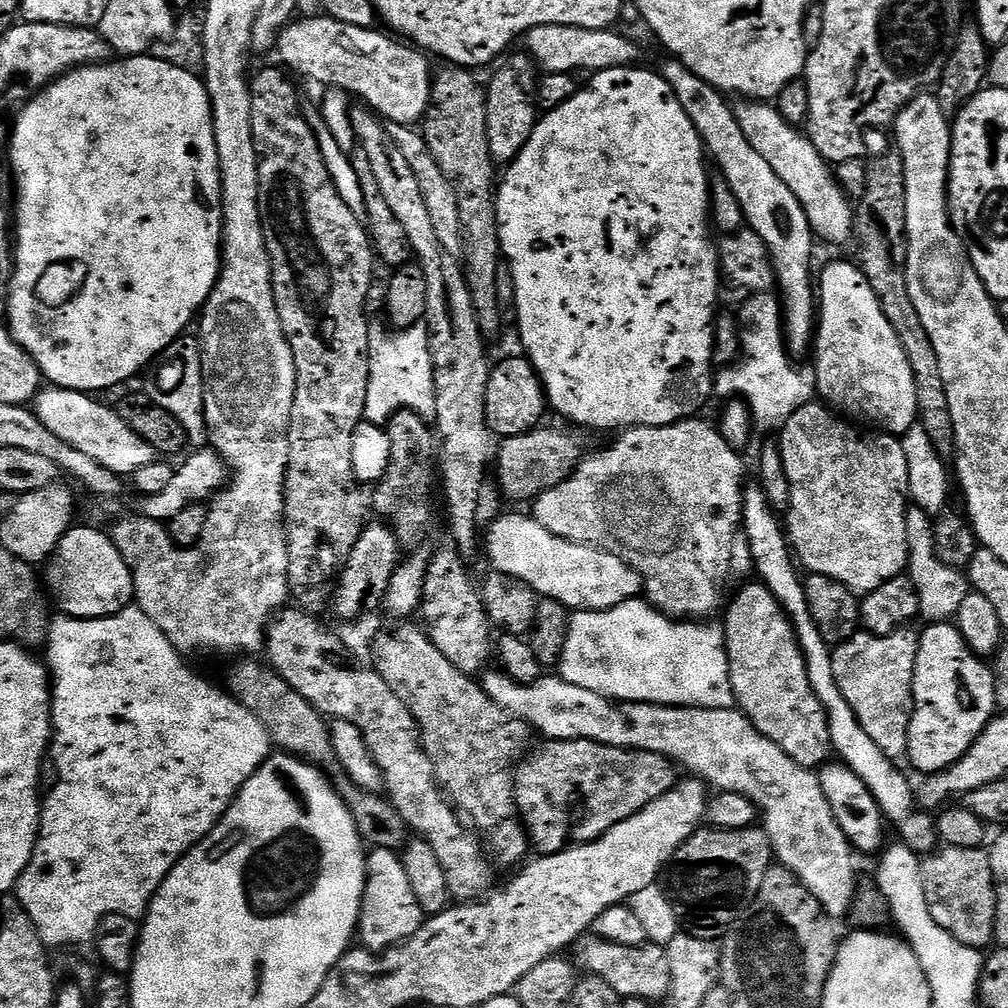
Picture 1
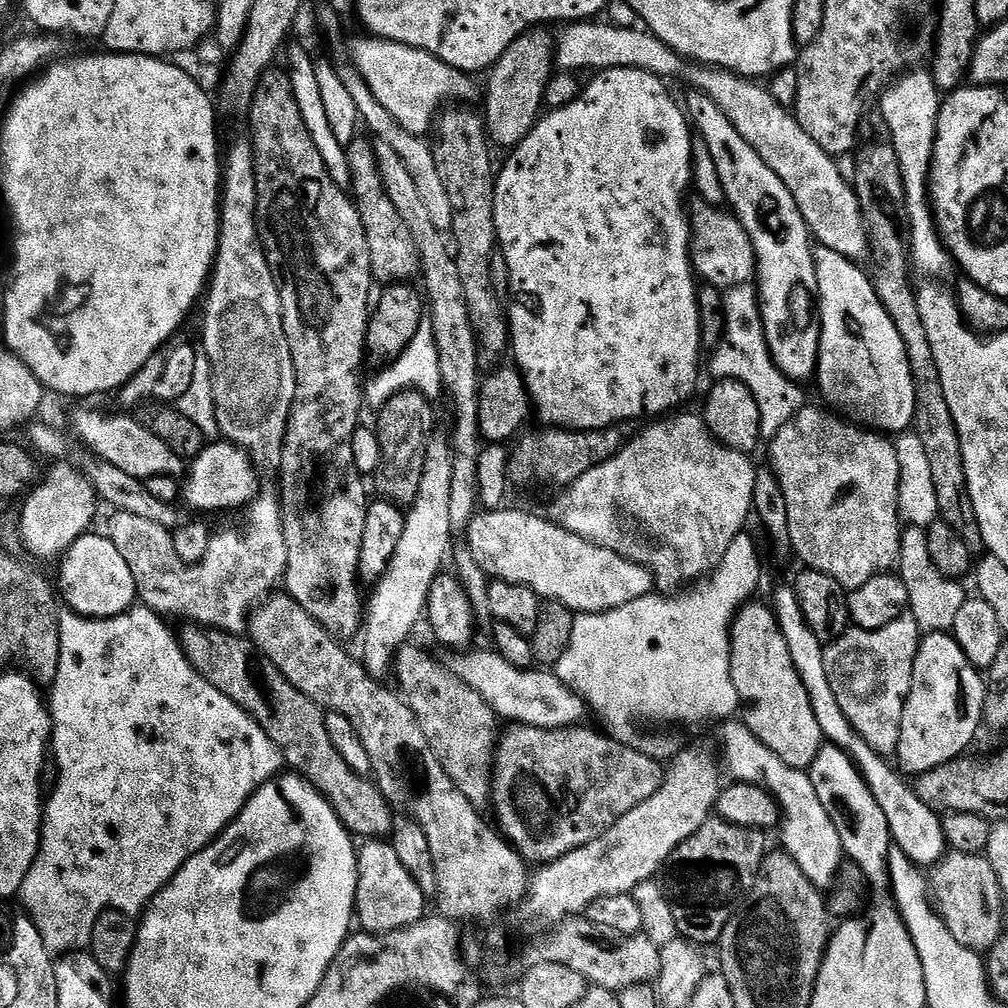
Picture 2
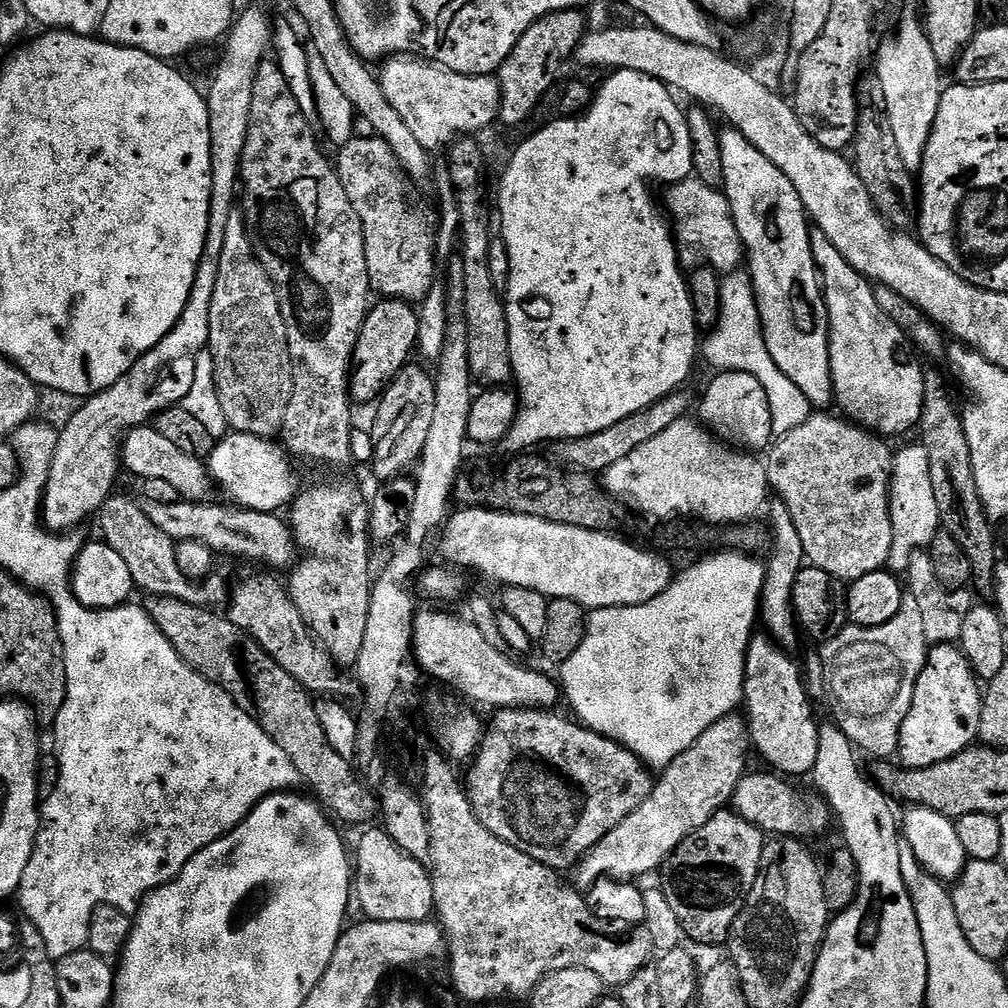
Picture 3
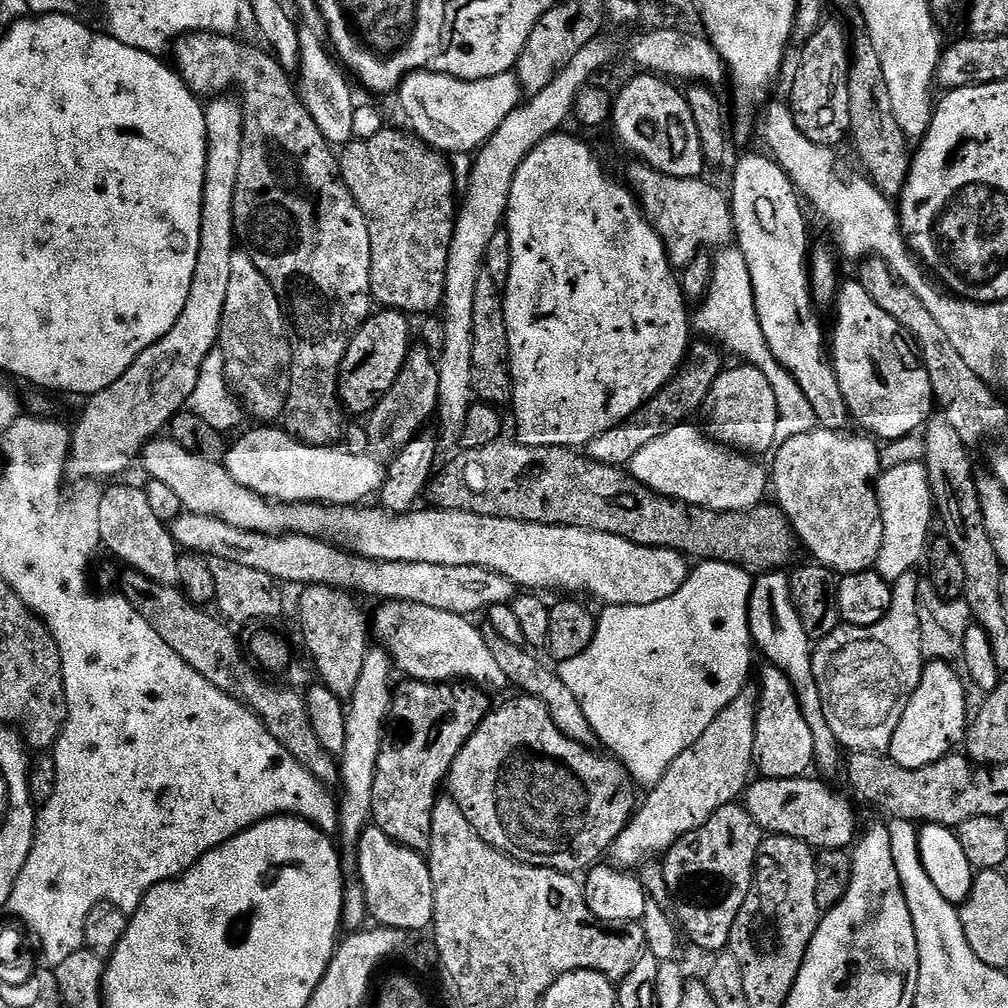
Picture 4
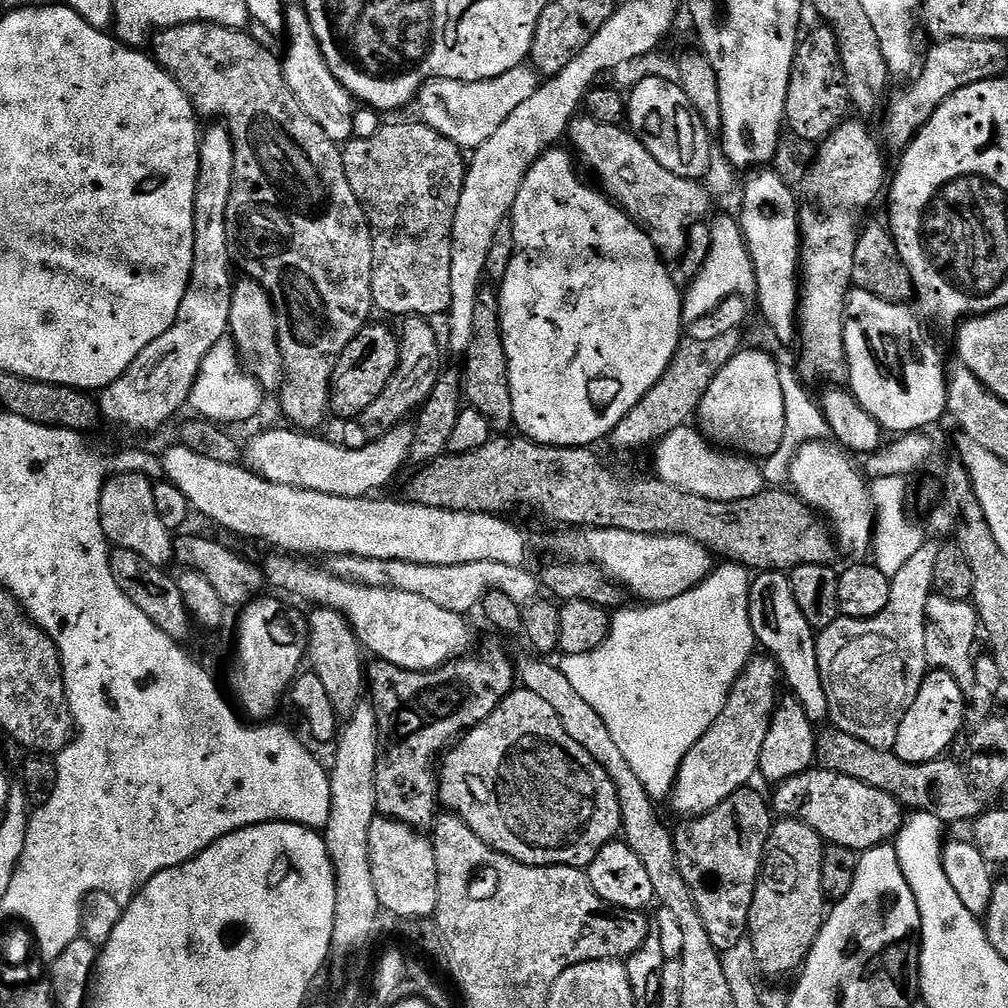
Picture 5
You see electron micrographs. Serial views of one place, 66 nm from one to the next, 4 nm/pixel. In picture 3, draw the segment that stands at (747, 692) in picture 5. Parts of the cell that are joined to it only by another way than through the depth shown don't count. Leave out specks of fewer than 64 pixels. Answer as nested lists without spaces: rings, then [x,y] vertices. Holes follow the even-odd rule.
[[[743,715],[724,716],[718,722],[714,722],[710,730],[703,732],[689,748],[678,754],[678,758],[674,758],[674,762],[670,762],[668,768],[659,773],[658,779],[653,783],[650,798],[646,798],[646,802],[642,802],[638,810],[634,810],[634,814],[618,822],[618,826],[614,826],[610,834],[606,834],[581,858],[575,869],[575,883],[581,889],[587,890],[594,882],[605,878],[632,882],[637,879],[635,876],[644,876],[652,871],[655,873],[682,841],[731,801],[738,782],[746,775],[746,769],[749,767],[748,752],[750,756],[748,721]]]

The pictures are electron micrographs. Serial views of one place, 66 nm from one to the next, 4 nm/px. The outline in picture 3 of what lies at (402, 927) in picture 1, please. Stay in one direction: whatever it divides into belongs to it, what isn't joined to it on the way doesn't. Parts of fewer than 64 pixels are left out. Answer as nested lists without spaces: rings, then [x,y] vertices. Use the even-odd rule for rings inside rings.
[[[372,826],[360,836],[354,848],[354,900],[360,903],[363,915],[378,922],[419,922],[433,915],[432,877],[423,863],[410,858],[384,833],[383,827]]]

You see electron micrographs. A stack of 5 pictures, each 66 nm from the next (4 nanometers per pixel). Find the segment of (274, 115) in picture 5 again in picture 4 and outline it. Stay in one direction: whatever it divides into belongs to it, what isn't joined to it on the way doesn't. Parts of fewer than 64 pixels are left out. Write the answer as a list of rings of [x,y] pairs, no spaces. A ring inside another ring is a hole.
[[[188,32],[174,41],[171,45],[170,53],[172,52],[173,58],[176,59],[174,61],[176,71],[179,72],[188,89],[191,92],[195,92],[197,97],[215,98],[227,93],[231,84],[237,84],[240,87],[238,99],[240,101],[240,109],[244,115],[244,129],[242,130],[242,160],[238,162],[238,184],[234,190],[234,230],[236,231],[239,247],[248,255],[250,262],[254,262],[254,266],[258,266],[258,270],[262,270],[266,282],[270,282],[270,286],[280,303],[280,308],[284,312],[286,327],[290,333],[292,377],[288,383],[288,397],[284,403],[282,427],[284,431],[305,444],[329,447],[335,445],[342,436],[342,423],[340,424],[342,405],[338,395],[342,358],[346,354],[348,343],[351,342],[354,333],[361,328],[364,321],[374,311],[374,301],[370,293],[370,235],[366,226],[366,218],[363,216],[362,210],[357,206],[355,198],[352,196],[352,190],[348,188],[341,176],[338,156],[334,151],[333,145],[329,144],[322,134],[322,130],[318,130],[314,118],[310,118],[306,106],[300,100],[300,94],[293,77],[285,72],[271,51],[265,50],[263,47],[260,47],[261,49],[251,48],[248,44],[239,44],[238,41],[232,39],[236,38],[219,32]]]

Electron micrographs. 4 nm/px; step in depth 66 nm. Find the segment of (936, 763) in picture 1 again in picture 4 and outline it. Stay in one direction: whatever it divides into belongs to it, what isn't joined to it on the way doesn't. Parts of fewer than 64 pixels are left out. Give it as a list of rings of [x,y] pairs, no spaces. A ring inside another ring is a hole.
[[[947,660],[925,663],[922,678],[906,706],[906,714],[902,714],[902,722],[898,722],[898,730],[894,730],[894,742],[890,742],[887,750],[887,755],[898,762],[898,766],[930,766],[949,755],[955,749],[952,747],[965,739],[970,723],[968,696],[964,693],[965,681],[962,676],[960,681],[959,674],[952,667]]]

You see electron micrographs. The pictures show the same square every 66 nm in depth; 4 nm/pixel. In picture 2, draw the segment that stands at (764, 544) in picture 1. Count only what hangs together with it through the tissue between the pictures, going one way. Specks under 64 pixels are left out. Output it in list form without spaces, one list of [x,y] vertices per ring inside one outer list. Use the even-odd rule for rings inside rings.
[[[795,587],[780,588],[770,601],[782,638],[786,638],[786,646],[790,650],[790,658],[794,658],[794,670],[798,670],[798,678],[802,678],[802,686],[806,686],[806,694],[810,694],[810,706],[814,706],[814,718],[818,718],[818,726],[822,730],[825,741],[837,744],[842,751],[851,756],[859,768],[868,789],[874,794],[878,806],[882,806],[882,814],[886,814],[886,822],[890,826],[892,843],[902,849],[906,858],[921,869],[931,869],[932,865],[944,859],[949,851],[944,837],[944,826],[941,817],[926,802],[918,798],[915,787],[903,780],[895,767],[891,768],[889,761],[864,741],[850,726],[846,714],[842,714],[842,706],[838,706],[838,698],[834,698],[834,690],[830,686],[830,678],[826,678],[826,662],[824,661],[825,645],[810,630],[806,618],[802,614],[802,606],[798,606]]]

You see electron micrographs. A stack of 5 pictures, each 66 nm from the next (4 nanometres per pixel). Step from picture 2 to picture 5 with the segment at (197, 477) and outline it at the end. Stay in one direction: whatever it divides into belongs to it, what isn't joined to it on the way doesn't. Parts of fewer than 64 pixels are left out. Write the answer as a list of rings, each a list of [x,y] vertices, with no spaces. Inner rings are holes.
[[[404,426],[385,431],[362,450],[350,450],[339,442],[331,444],[323,440],[320,434],[283,427],[260,432],[246,444],[247,467],[263,480],[275,484],[334,494],[342,498],[368,496],[375,493],[372,492],[375,488],[386,487],[399,474],[404,460],[406,464],[409,459],[408,450],[412,445],[411,431]]]

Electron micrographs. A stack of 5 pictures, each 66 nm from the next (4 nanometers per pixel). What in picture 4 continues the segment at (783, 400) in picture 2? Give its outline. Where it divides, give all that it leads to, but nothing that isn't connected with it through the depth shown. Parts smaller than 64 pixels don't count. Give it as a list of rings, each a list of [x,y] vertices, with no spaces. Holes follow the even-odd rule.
[[[725,246],[719,249],[715,253],[711,272],[707,295],[696,308],[697,312],[696,309],[694,312],[695,331],[697,328],[704,335],[701,337],[715,342],[725,353],[728,351],[741,356],[739,359],[743,363],[766,374],[766,382],[770,382],[774,390],[774,402],[778,406],[777,441],[783,442],[812,431],[817,427],[816,415],[806,394],[802,394],[798,382],[794,382],[790,373],[776,361],[774,354],[770,354],[770,346],[766,346],[766,334],[762,334],[762,322],[758,322],[758,310],[754,306],[754,286],[750,282],[750,270],[739,247]]]

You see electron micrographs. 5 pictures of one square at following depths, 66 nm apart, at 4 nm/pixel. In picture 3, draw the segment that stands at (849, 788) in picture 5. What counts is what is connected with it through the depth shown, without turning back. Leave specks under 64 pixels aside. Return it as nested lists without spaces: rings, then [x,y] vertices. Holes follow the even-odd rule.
[[[749,771],[740,779],[730,801],[731,807],[739,816],[746,818],[746,822],[750,822],[754,827],[759,828],[761,832],[772,838],[808,838],[804,836],[812,836],[827,830],[828,820],[830,824],[830,809],[823,798],[811,791],[809,791],[810,793],[796,792],[795,786],[792,785],[795,783],[779,778],[774,774],[768,775],[772,776],[766,776],[762,772]]]

